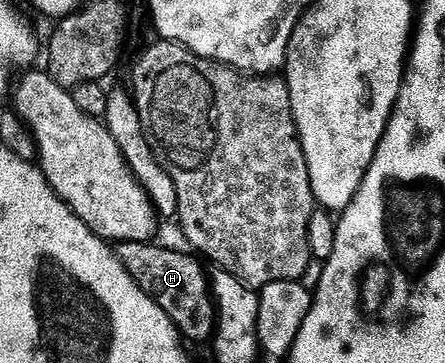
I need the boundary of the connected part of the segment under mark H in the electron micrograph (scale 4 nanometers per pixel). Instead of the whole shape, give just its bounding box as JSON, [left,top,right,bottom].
[116,242,216,342]

